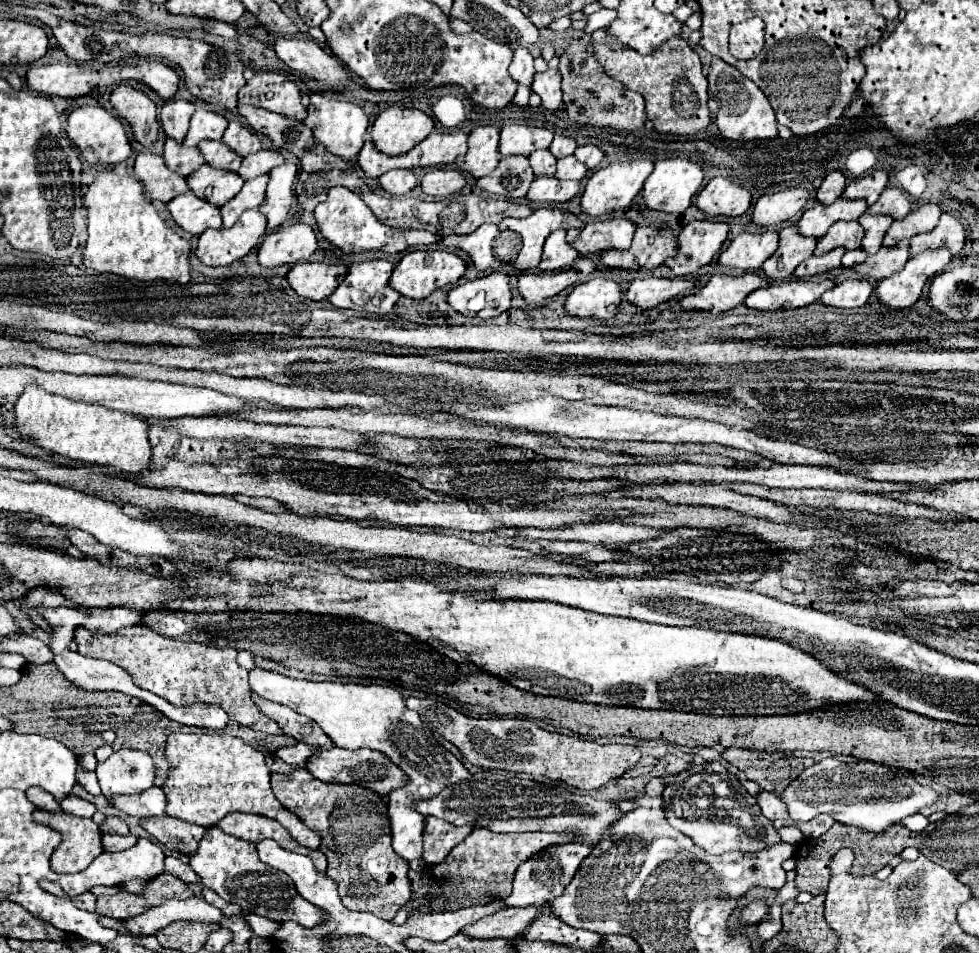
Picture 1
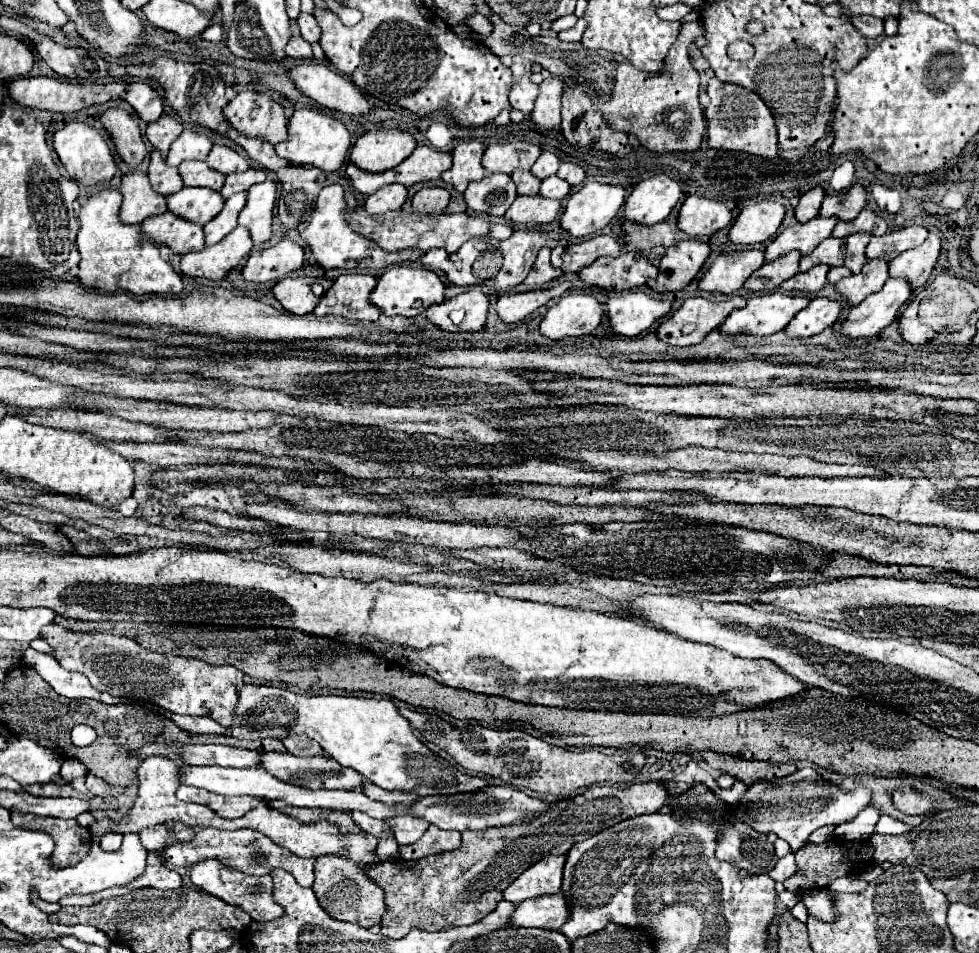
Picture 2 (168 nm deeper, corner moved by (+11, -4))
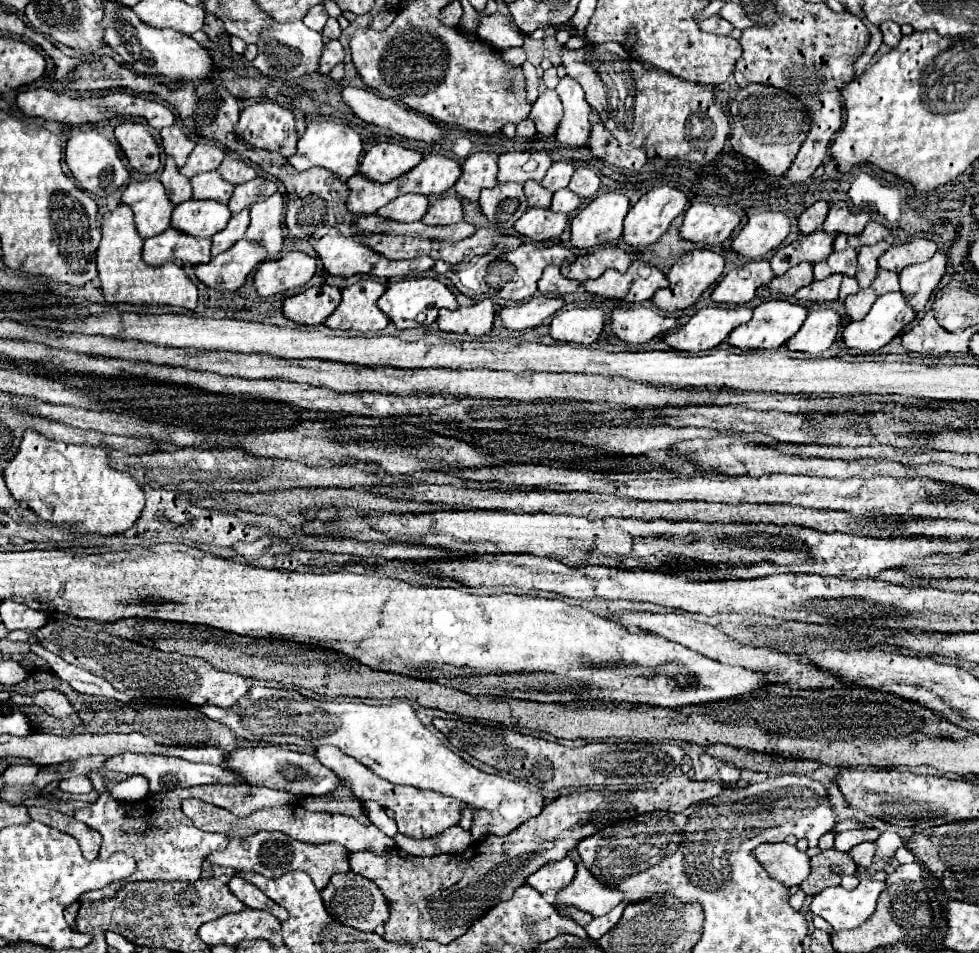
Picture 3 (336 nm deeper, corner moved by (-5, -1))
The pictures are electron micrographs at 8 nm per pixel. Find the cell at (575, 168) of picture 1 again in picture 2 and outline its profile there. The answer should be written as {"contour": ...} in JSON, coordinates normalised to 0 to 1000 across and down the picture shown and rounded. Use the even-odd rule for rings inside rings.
{"contour":[[[570,185],[558,187],[552,195],[552,206],[562,210],[576,210],[580,204],[582,204],[582,195],[576,193],[576,189],[572,189]]]}

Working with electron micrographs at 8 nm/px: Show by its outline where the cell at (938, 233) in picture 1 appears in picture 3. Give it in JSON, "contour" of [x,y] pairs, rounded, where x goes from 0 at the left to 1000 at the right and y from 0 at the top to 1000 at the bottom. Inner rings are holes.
{"contour":[[[956,263],[948,274],[927,278],[919,284],[919,305],[927,312],[927,318],[936,326],[942,326],[952,305],[958,301],[966,284],[966,265]]]}

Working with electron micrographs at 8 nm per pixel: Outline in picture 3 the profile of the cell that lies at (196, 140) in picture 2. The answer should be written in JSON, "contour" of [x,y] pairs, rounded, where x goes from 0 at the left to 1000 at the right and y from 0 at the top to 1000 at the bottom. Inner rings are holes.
{"contour":[[[204,148],[198,158],[194,161],[190,173],[184,177],[184,182],[188,182],[190,186],[196,186],[200,182],[206,182],[206,179],[217,179],[221,177],[229,167],[229,158],[217,150],[217,148]]]}

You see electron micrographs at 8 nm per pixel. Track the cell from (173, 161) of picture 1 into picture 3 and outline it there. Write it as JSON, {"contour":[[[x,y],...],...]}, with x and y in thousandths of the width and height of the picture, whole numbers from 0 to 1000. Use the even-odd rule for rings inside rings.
{"contour":[[[176,165],[170,167],[168,179],[163,184],[163,190],[170,196],[170,205],[172,205],[174,211],[192,211],[192,209],[196,209],[194,188],[184,182],[184,177],[180,175]]]}

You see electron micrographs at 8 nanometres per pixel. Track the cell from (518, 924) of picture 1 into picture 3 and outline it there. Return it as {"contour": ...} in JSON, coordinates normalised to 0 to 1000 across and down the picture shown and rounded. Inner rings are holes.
{"contour":[[[584,891],[580,895],[586,903],[588,903],[588,920],[586,924],[572,933],[568,939],[564,939],[562,948],[568,952],[568,950],[582,950],[582,952],[588,952],[590,956],[597,956],[597,958],[603,958],[605,962],[613,962],[613,960],[619,960],[635,941],[633,935],[627,935],[627,933],[621,933],[619,929],[613,929],[594,908],[592,903],[592,897],[588,891]]]}

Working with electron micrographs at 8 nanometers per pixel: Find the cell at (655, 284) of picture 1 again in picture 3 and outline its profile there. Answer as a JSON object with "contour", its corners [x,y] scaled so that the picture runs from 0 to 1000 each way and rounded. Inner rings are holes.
{"contour":[[[641,320],[625,326],[625,347],[639,360],[662,360],[666,354],[686,347],[693,341],[688,333],[680,333],[676,324],[664,320]]]}

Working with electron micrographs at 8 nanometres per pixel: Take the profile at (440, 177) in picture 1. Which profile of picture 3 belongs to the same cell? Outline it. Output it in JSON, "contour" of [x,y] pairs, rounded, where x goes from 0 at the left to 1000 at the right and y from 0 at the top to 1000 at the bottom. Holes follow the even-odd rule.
{"contour":[[[462,203],[443,211],[437,217],[435,226],[431,228],[435,236],[460,236],[460,234],[468,234],[470,230],[472,230],[472,213]]]}

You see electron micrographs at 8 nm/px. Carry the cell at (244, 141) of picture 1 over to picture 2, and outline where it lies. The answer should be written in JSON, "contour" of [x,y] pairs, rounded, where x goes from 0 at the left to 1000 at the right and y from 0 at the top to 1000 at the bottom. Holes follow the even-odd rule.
{"contour":[[[219,153],[210,166],[210,172],[221,178],[227,180],[229,185],[239,183],[239,180],[249,180],[253,176],[257,176],[257,170],[249,164],[245,164],[241,157],[233,155],[233,153]]]}

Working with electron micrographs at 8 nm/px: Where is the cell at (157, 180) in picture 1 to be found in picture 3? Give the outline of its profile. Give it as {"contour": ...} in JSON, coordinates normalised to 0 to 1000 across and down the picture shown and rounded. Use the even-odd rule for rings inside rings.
{"contour":[[[161,188],[135,190],[125,203],[125,213],[135,217],[139,240],[147,251],[172,240],[178,215],[172,211],[168,194]]]}

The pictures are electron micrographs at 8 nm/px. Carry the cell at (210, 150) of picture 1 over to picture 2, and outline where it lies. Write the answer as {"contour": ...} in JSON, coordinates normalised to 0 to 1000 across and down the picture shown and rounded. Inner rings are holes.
{"contour":[[[190,168],[182,174],[182,180],[188,189],[188,195],[204,195],[204,197],[217,197],[225,199],[229,193],[229,185],[217,176],[210,174],[210,170],[204,168]]]}

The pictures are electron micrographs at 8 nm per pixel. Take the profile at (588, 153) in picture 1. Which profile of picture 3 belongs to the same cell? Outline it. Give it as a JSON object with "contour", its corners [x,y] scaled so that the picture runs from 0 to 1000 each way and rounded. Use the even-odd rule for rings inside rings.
{"contour":[[[590,175],[584,184],[580,198],[584,198],[586,203],[590,203],[597,209],[603,209],[613,200],[613,188],[603,175]]]}

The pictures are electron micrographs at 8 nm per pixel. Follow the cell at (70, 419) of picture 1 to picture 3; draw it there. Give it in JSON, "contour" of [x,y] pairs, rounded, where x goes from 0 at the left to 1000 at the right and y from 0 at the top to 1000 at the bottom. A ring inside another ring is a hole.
{"contour":[[[29,450],[18,475],[8,484],[4,503],[14,524],[25,526],[47,547],[57,551],[84,551],[88,559],[116,561],[131,557],[147,534],[147,513],[131,496],[112,490],[108,471],[86,467],[67,467],[49,463],[35,450]]]}

